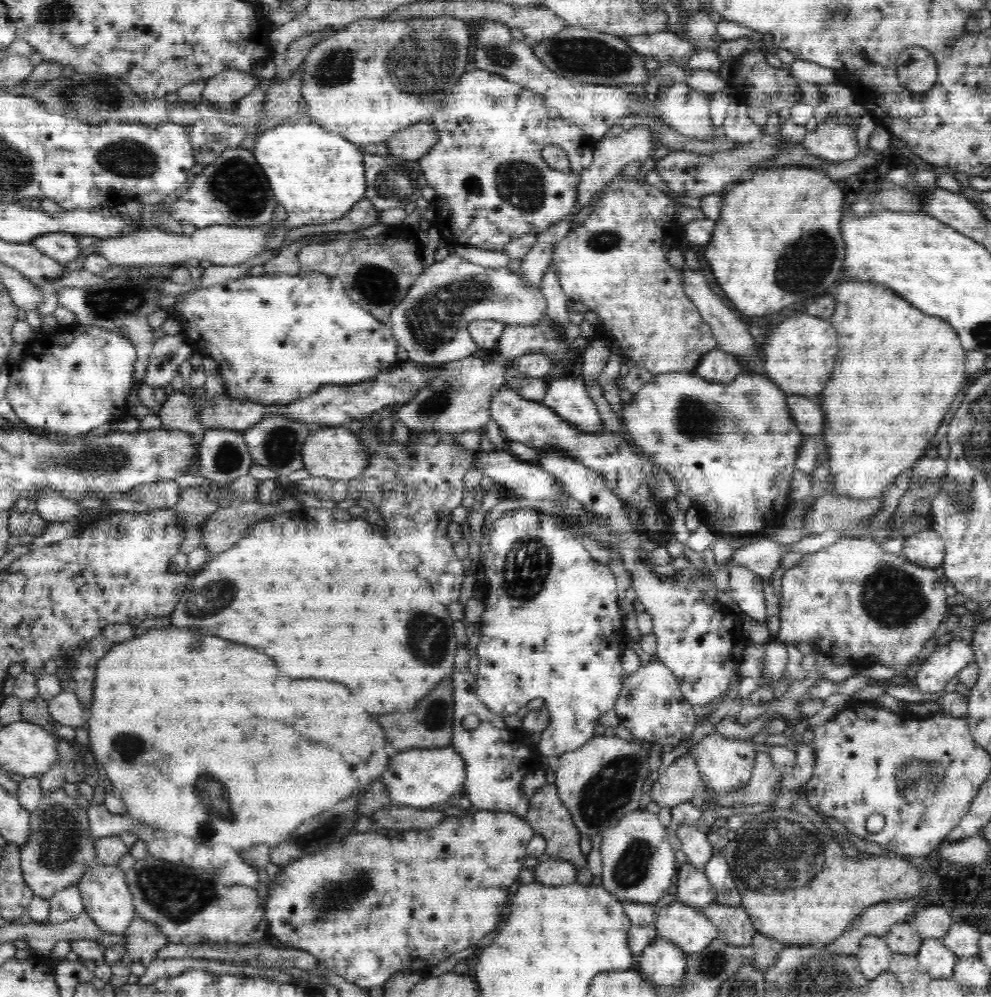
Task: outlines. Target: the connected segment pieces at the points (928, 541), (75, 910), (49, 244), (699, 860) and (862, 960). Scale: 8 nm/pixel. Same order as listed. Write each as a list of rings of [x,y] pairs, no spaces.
[[[932,529],[905,538],[900,554],[921,567],[936,569],[943,563],[945,544]]]
[[[78,884],[59,890],[48,898],[48,902],[50,903],[48,916],[45,922],[38,923],[58,924],[58,922],[78,918],[78,915],[85,911]]]
[[[70,233],[41,234],[29,243],[60,264],[76,265],[82,259],[78,243],[74,235]]]
[[[688,824],[678,826],[676,833],[681,841],[681,850],[686,855],[686,862],[698,870],[703,870],[704,865],[715,855],[707,834],[700,832],[696,825]]]
[[[870,935],[868,938],[864,938],[864,942],[855,956],[859,960],[859,968],[863,976],[871,981],[880,977],[880,974],[889,971],[893,953],[890,951],[884,936]]]

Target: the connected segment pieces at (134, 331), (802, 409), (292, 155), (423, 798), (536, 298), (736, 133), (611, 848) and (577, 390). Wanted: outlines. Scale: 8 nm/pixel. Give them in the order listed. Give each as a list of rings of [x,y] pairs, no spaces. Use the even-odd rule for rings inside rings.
[[[132,267],[129,271],[114,277],[112,280],[96,283],[87,287],[60,288],[52,293],[59,296],[59,304],[68,308],[75,314],[75,324],[99,326],[104,330],[110,330],[116,334],[122,334],[130,339],[137,352],[135,362],[135,378],[142,380],[148,358],[152,352],[154,329],[148,323],[148,316],[156,310],[160,310],[160,298],[164,298],[162,291],[158,290],[160,282],[166,282],[169,277],[160,275],[148,275],[148,271]]]
[[[792,394],[786,397],[787,407],[791,419],[798,427],[799,433],[804,436],[819,436],[824,424],[824,414],[816,402],[810,398]]]
[[[312,119],[288,120],[262,131],[256,137],[253,153],[276,200],[288,214],[264,246],[267,254],[283,246],[289,237],[288,230],[335,221],[365,197],[364,151]]]
[[[452,746],[439,749],[406,749],[396,752],[380,776],[388,796],[397,806],[419,809],[432,807],[447,801],[456,790],[462,789],[466,778],[466,765],[460,753]]]
[[[454,253],[416,277],[406,296],[391,310],[387,323],[407,358],[429,369],[481,352],[466,332],[471,322],[496,319],[505,325],[531,325],[546,317],[546,307],[541,289],[527,286],[519,272],[478,266]]]
[[[730,102],[722,132],[737,143],[752,142],[760,138],[762,128],[753,124],[747,113],[747,105]]]
[[[645,810],[625,814],[614,826],[605,830],[601,847],[602,886],[618,899],[654,905],[667,894],[677,876],[675,851],[668,841],[667,831],[658,815]]]
[[[552,374],[548,378],[548,390],[543,403],[566,422],[570,422],[579,432],[602,432],[605,430],[602,417],[596,403],[592,401],[586,383],[580,375],[559,376]]]

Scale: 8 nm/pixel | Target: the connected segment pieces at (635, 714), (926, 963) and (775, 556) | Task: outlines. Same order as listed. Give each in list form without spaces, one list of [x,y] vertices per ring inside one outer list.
[[[658,660],[642,665],[636,672],[625,676],[614,709],[619,724],[628,728],[635,739],[649,744],[676,747],[688,740],[697,726],[694,708],[684,698],[678,679]]]
[[[923,939],[922,946],[915,955],[919,968],[925,971],[930,979],[946,979],[953,977],[956,962],[959,960],[941,942],[941,939]]]
[[[760,539],[734,550],[727,560],[726,570],[732,566],[743,566],[766,579],[780,567],[779,562],[786,553],[787,544]]]

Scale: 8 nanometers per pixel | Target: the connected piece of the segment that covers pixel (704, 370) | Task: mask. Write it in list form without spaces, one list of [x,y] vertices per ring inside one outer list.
[[[716,348],[700,358],[694,374],[707,381],[728,383],[732,382],[740,371],[739,360],[735,355]]]

